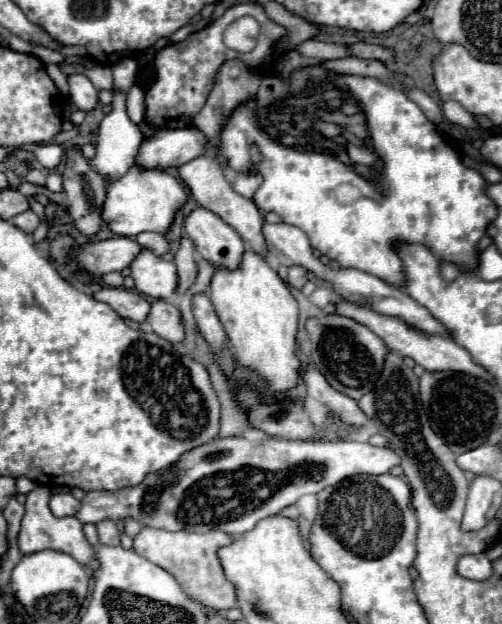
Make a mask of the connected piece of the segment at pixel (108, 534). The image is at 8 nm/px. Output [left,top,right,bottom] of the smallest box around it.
[97,519,119,545]

